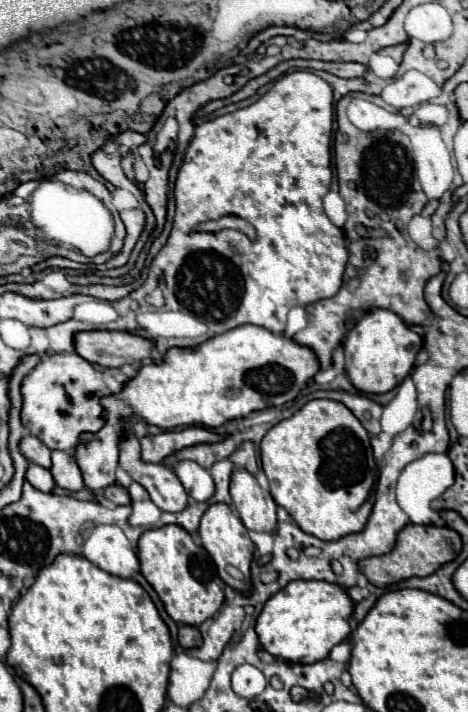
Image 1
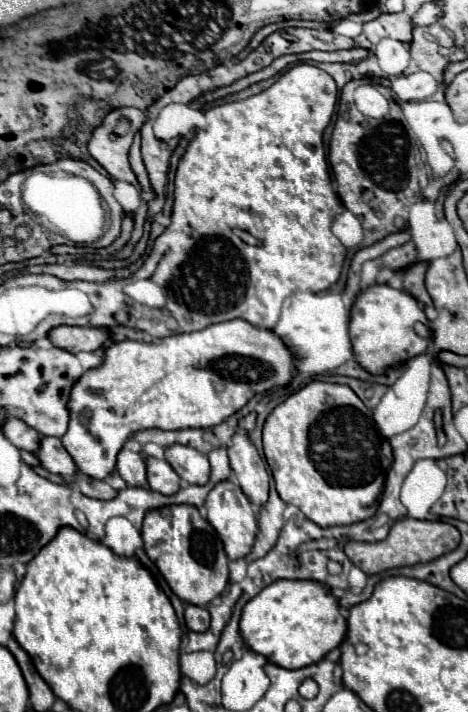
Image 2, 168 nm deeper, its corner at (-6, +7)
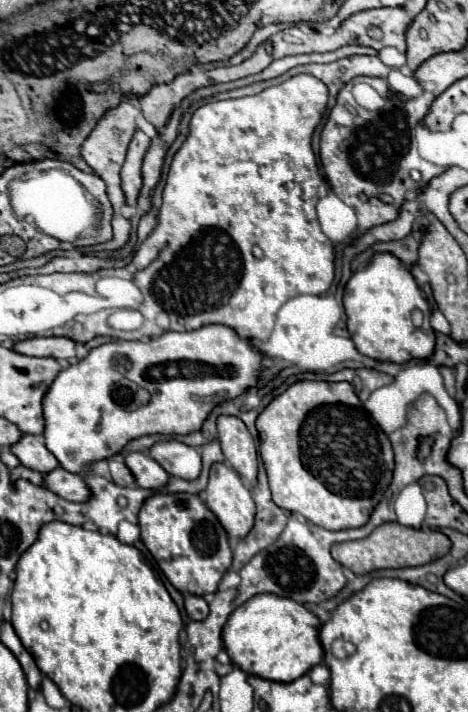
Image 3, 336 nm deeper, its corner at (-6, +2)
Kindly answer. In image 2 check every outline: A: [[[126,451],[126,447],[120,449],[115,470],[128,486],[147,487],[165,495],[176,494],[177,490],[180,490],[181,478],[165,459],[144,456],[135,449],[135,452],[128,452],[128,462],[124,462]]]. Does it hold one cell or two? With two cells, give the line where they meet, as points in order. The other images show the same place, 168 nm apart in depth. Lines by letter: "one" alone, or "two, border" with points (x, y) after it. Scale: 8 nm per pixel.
A: two, border (145, 456), (145, 475), (148, 487)

